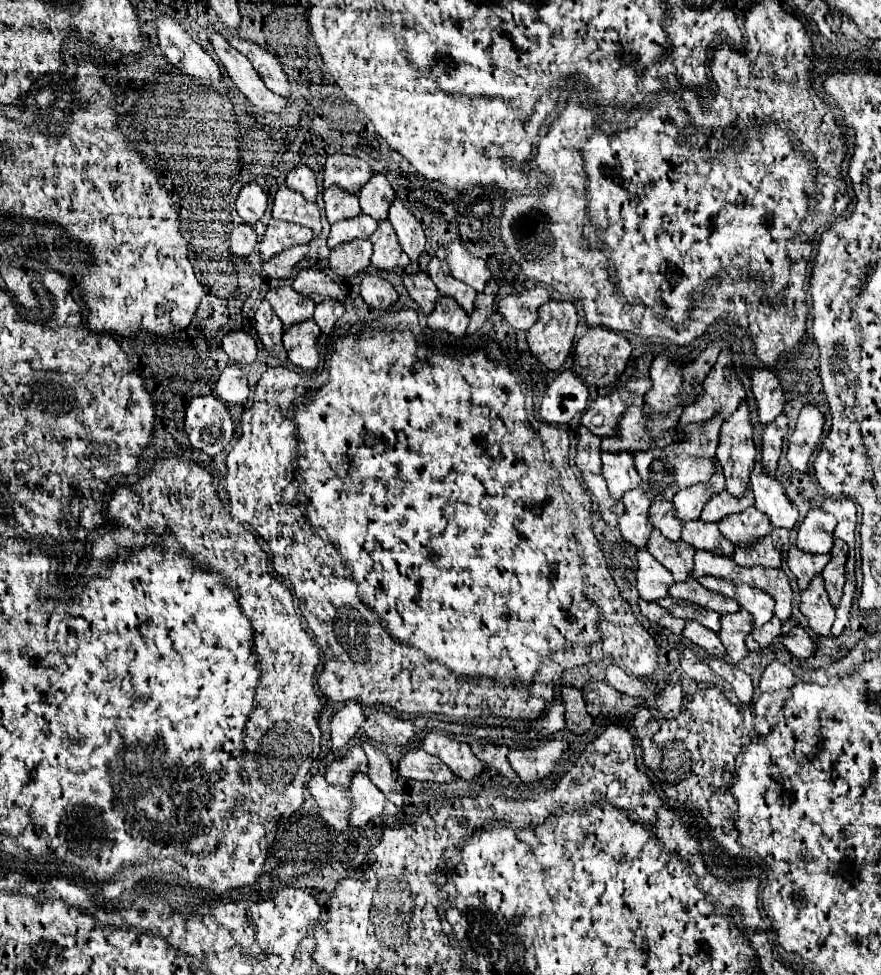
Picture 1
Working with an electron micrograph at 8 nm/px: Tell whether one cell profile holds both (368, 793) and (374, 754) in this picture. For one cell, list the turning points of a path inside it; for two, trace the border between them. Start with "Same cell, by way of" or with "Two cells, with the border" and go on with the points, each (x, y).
Two cells, with the border (367, 774), (368, 778), (376, 785), (376, 788), (379, 788), (382, 794), (399, 809)

